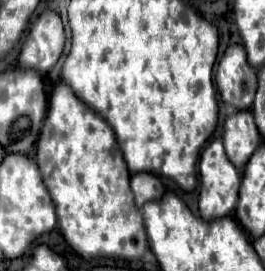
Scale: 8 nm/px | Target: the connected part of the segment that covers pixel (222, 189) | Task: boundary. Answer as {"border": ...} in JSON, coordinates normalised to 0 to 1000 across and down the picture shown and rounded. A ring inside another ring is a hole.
{"border":[[[804,517],[758,568],[751,642],[751,797],[781,819],[872,797],[887,782],[909,649],[864,598],[834,517]]]}

